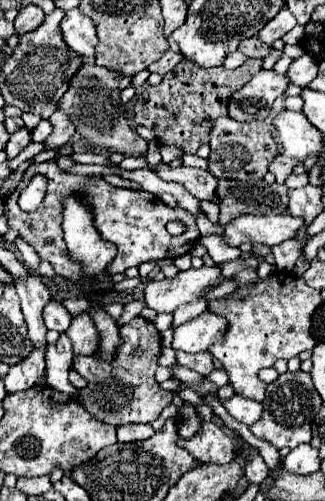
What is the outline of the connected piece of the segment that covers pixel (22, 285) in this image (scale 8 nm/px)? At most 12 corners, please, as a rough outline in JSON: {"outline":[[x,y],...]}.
{"outline":[[30,270],[16,278],[24,320],[34,348],[46,346],[48,328],[42,310],[50,290]]}

